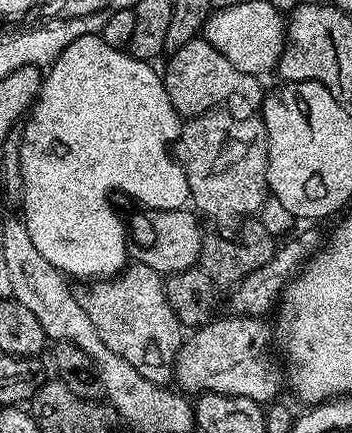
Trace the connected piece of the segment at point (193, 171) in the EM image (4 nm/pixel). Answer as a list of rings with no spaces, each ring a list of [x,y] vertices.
[[[212,110],[201,116],[192,116],[180,127],[179,136],[173,145],[173,159],[183,168],[187,176],[187,191],[190,203],[200,213],[204,212],[219,224],[231,224],[256,215],[263,204],[263,195],[268,195],[267,187],[267,142],[262,123],[258,119],[243,120],[239,125],[231,124],[227,110]]]

